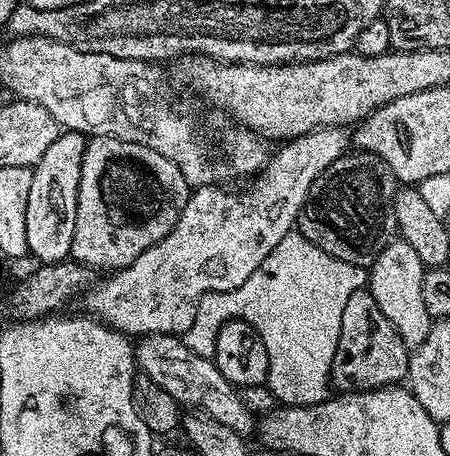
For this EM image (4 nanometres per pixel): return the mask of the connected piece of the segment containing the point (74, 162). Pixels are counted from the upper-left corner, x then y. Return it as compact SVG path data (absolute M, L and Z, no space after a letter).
M60 132L57 139L46 149L45 155L32 168L32 182L29 197L25 202L25 236L28 239L28 254L36 262L48 265L65 261L71 257L73 247L73 227L77 223L77 187L81 179L81 163L88 138L82 133Z

